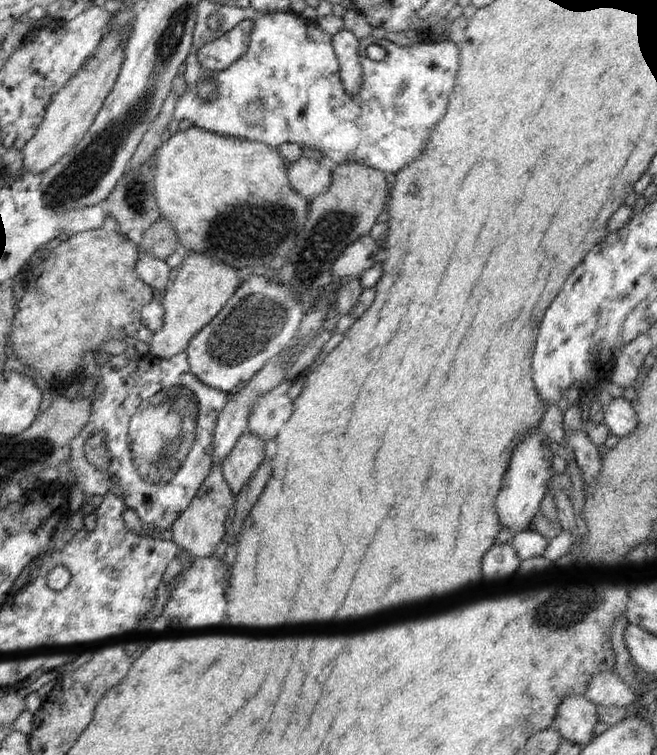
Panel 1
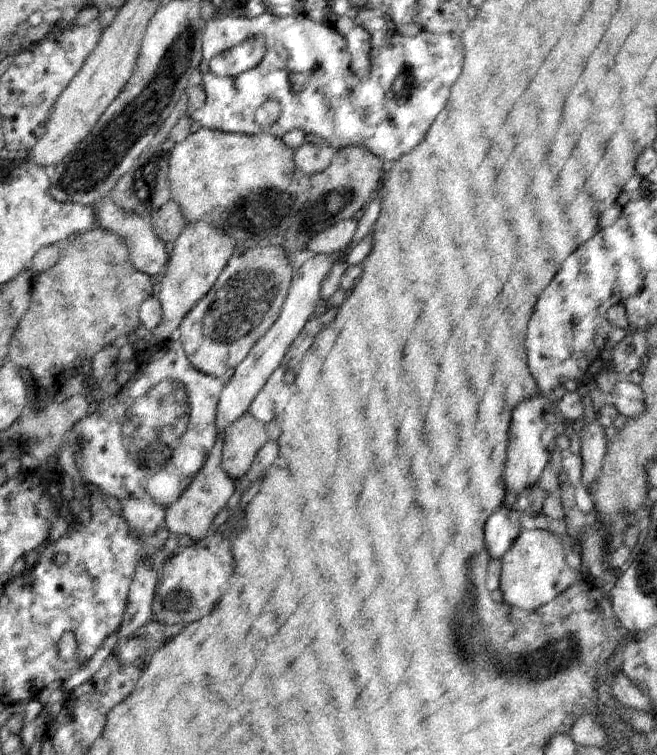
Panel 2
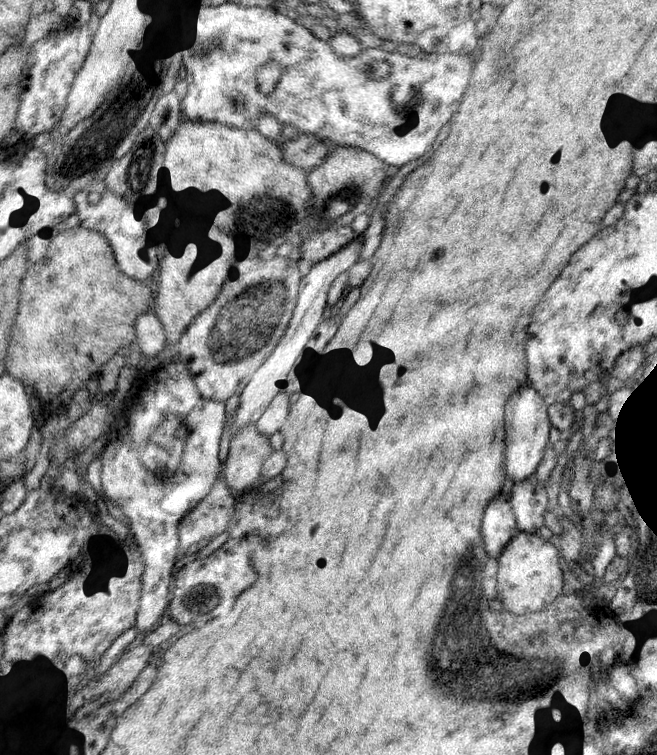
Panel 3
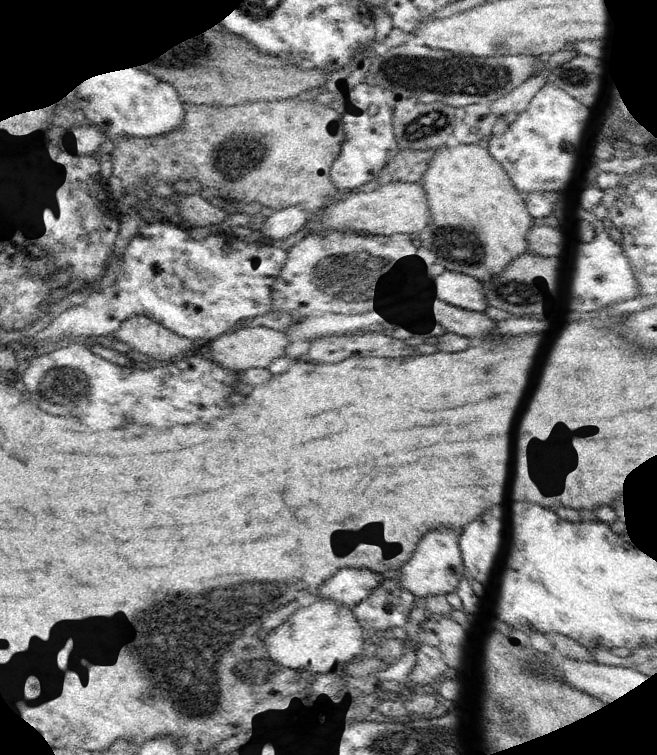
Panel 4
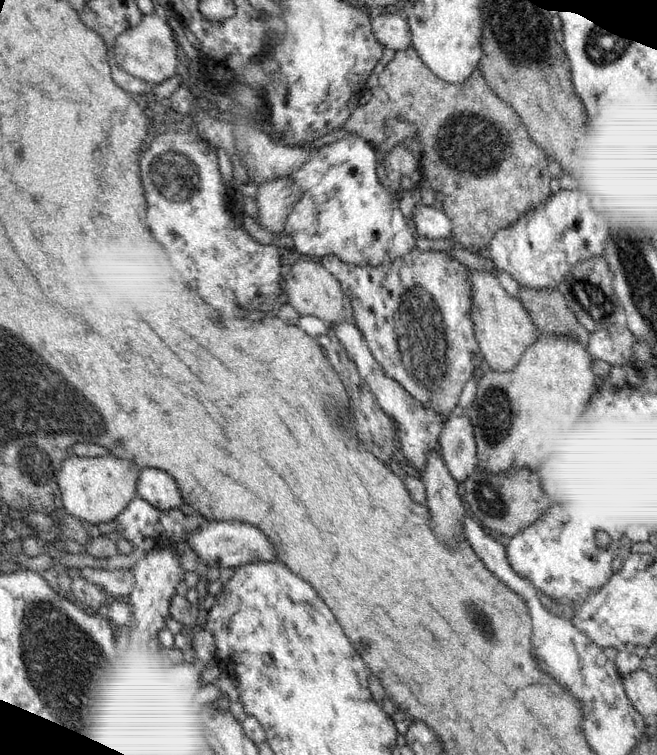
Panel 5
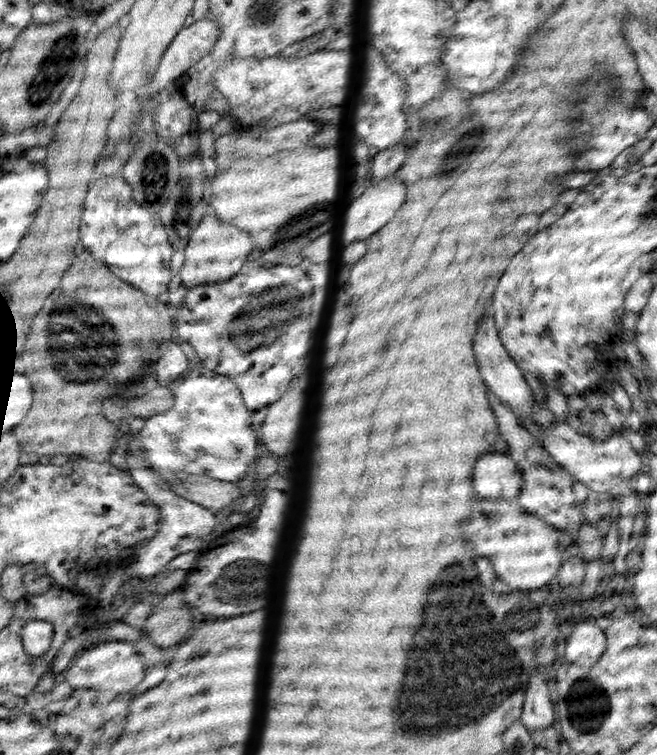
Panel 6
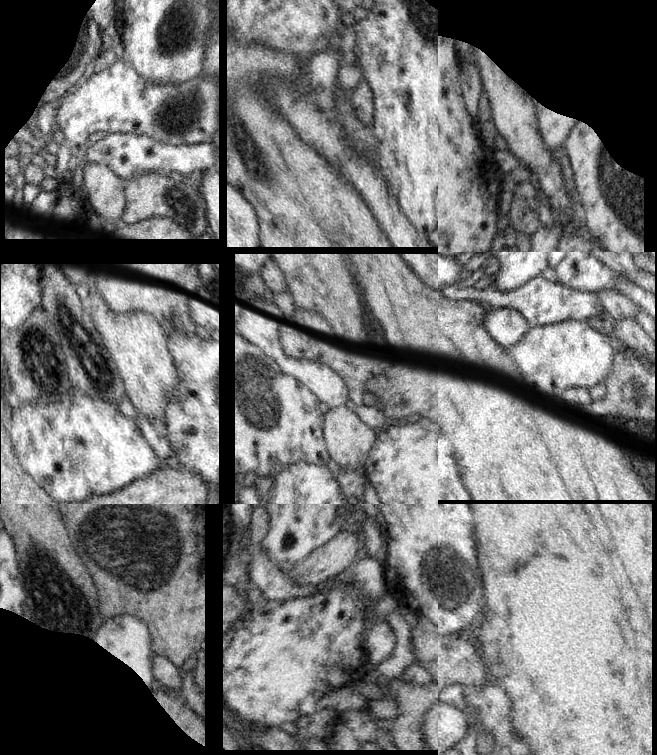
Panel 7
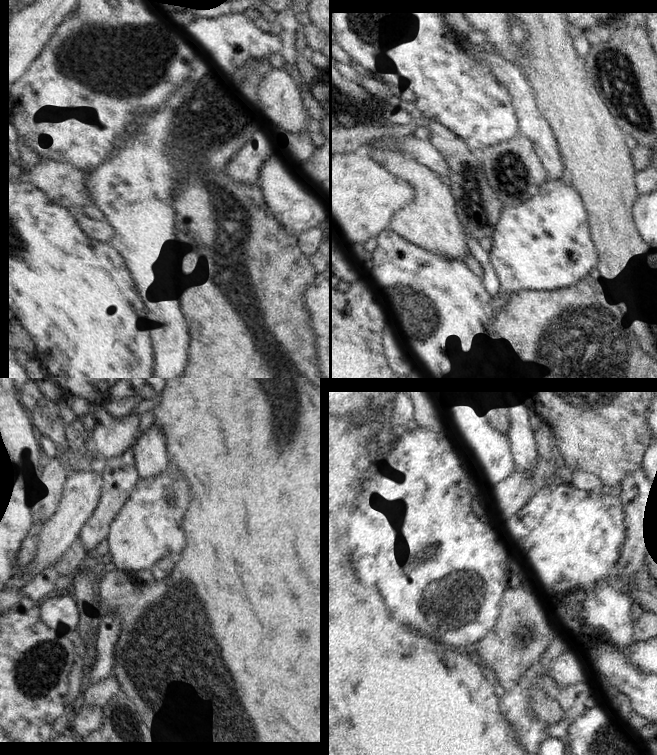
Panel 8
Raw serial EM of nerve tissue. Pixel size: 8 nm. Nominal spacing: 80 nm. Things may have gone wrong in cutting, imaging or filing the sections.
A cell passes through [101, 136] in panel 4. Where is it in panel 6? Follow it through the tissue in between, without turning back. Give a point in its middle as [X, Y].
[6, 452]

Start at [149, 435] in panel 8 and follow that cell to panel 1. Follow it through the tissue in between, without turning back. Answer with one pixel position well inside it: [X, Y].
[501, 562]

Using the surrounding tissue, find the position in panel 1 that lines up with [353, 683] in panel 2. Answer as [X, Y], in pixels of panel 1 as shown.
[351, 655]

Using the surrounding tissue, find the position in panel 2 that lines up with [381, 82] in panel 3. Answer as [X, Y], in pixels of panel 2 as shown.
[382, 68]

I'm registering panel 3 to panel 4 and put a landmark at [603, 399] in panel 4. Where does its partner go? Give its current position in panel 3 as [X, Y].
[535, 134]

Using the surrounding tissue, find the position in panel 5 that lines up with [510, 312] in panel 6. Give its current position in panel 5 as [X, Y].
[290, 591]

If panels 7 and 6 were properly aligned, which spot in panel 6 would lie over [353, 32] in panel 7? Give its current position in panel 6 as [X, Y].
[596, 179]

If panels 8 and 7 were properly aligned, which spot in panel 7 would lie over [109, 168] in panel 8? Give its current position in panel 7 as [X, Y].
[290, 70]

